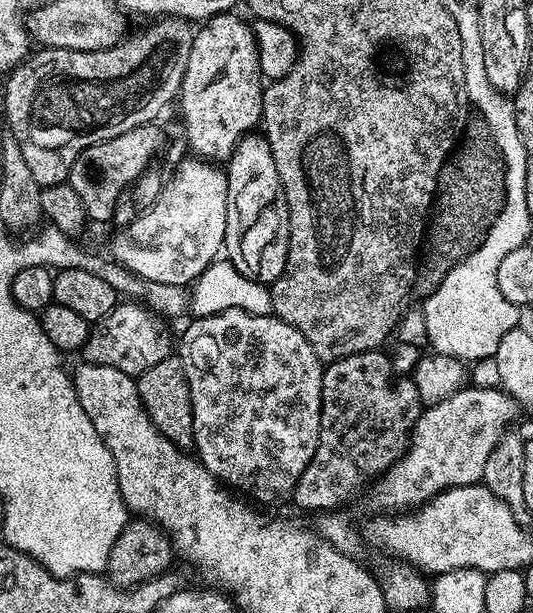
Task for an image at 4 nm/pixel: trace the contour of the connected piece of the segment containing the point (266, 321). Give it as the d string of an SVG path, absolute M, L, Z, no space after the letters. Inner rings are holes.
M228 309L220 312L219 315L203 315L190 322L194 323L187 325L186 332L182 335L182 344L179 347L177 344L176 351L184 365L184 373L188 377L188 389L192 397L194 447L197 458L201 459L202 464L214 474L215 479L221 481L227 488L239 487L243 491L241 492L243 496L251 495L262 503L278 503L281 499L289 500L294 494L294 487L300 481L300 477L307 474L312 457L316 453L322 412L323 360L319 359L310 342L304 337L304 333L300 333L295 327L273 314L253 315L240 309Z

